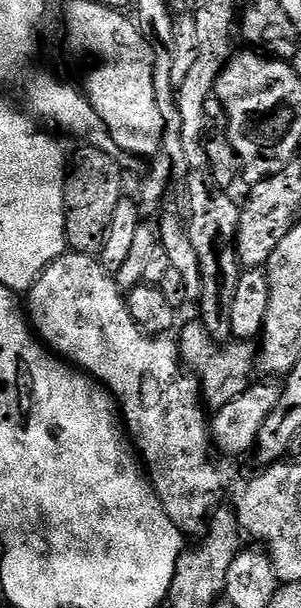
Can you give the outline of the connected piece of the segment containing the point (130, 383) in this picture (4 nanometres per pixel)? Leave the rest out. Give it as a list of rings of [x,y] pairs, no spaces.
[[[68,250],[53,260],[28,289],[26,299],[26,316],[37,337],[49,349],[55,350],[65,361],[71,362],[89,377],[108,384],[107,391],[118,401],[127,435],[146,469],[152,491],[162,502],[166,514],[181,530],[188,530],[196,516],[207,517],[208,507],[224,488],[224,476],[216,469],[215,462],[208,460],[210,432],[206,427],[206,416],[204,420],[206,412],[197,393],[195,396],[188,389],[187,378],[180,376],[182,360],[178,355],[177,341],[160,340],[164,338],[146,334],[134,319],[125,297],[116,288],[116,281],[109,269],[95,255],[87,252]]]

